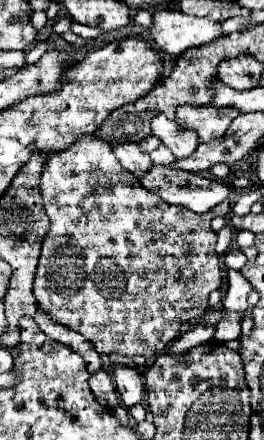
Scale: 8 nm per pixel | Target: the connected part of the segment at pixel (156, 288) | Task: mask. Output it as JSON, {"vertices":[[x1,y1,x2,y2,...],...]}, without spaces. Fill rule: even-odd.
{"vertices":[[83,135,71,145,71,149,65,149,63,153,51,155,51,159,45,165,43,177,41,177,41,197,45,203,45,211,51,219,51,229,43,241,43,249,41,249,39,265,37,265,37,275,35,275,35,285,33,285,37,305,47,315,51,315,51,319,55,319,61,325,85,335,95,345,97,353,101,353,101,355,121,353,127,357,133,357,133,355,155,357,155,355,163,352,171,341,175,341,179,337,180,325,183,325,183,321,191,321,195,317,201,317,209,309,207,297,211,295,211,291,219,289,223,283,221,259,215,253,217,233,211,229,209,211,197,215,191,209,183,209,179,205,167,205,165,201,159,201,159,197,155,197,155,193,147,193,147,189,143,189,139,185,139,179,133,177,133,173,127,173,127,169,123,169,123,165,119,165,117,157,111,151,111,145,107,145,105,141,95,139,91,135]]}

